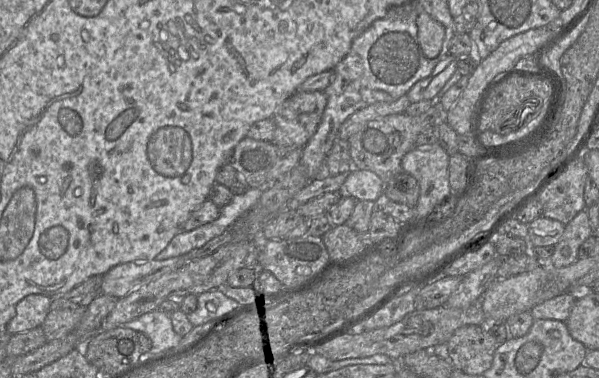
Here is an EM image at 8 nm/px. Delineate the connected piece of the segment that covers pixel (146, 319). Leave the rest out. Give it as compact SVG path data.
M159 309L145 313L120 326L146 334L152 343L150 353L156 354L151 356L172 351L170 349L178 346L182 339L173 330L169 315Z

